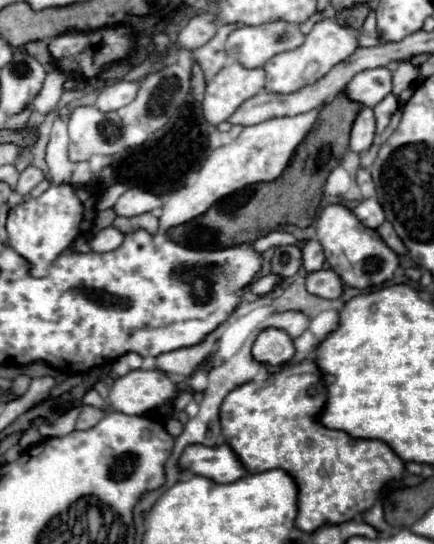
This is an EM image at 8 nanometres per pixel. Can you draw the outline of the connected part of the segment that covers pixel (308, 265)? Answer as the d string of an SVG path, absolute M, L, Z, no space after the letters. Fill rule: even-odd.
M318 240L306 242L306 246L302 248L302 260L304 260L304 270L306 272L322 270L326 258L324 258L324 250L322 250L322 246L320 246Z

